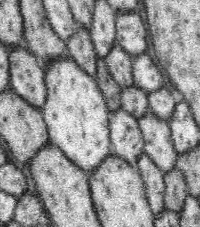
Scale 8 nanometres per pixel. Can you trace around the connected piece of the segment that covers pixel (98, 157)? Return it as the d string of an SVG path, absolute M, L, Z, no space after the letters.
M65 53L57 62L43 67L47 96L41 108L48 128L50 144L72 164L91 174L110 156L110 110L95 77L85 73L71 55Z

